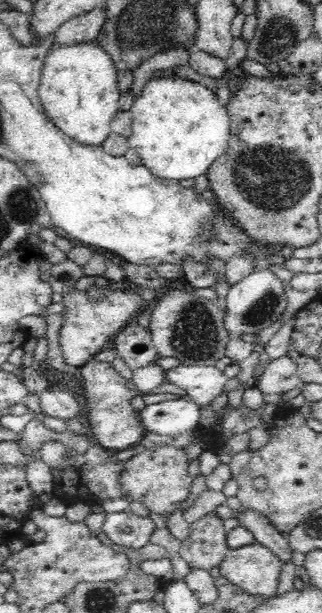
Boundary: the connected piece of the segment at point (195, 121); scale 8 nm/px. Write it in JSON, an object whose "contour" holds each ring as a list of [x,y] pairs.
{"contour":[[[176,76],[175,78],[153,78],[149,79],[141,87],[141,91],[134,99],[132,106],[130,107],[130,113],[132,114],[132,133],[128,137],[128,148],[134,149],[139,157],[141,163],[147,167],[147,169],[153,172],[153,175],[168,180],[181,180],[181,179],[195,179],[198,175],[207,173],[211,164],[226,150],[227,143],[230,138],[230,117],[225,106],[221,106],[217,94],[211,90],[211,88],[205,86],[205,84],[193,82]]]}

